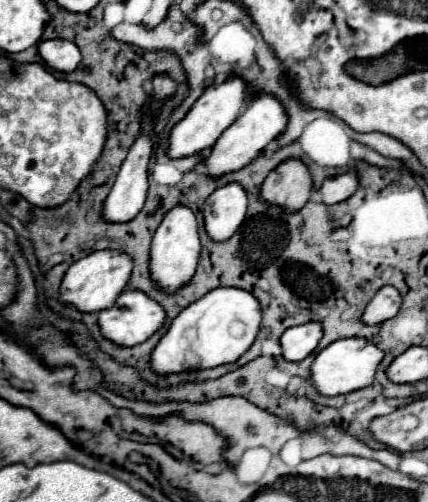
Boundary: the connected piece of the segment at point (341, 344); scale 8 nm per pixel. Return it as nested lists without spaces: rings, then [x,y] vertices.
[[[359,337],[339,339],[317,353],[317,357],[311,365],[313,387],[317,393],[327,395],[327,397],[345,395],[345,393],[363,389],[373,383],[373,375],[375,375],[375,369],[381,359],[383,359],[383,351],[377,349],[375,345],[367,343],[367,339],[359,339]]]

